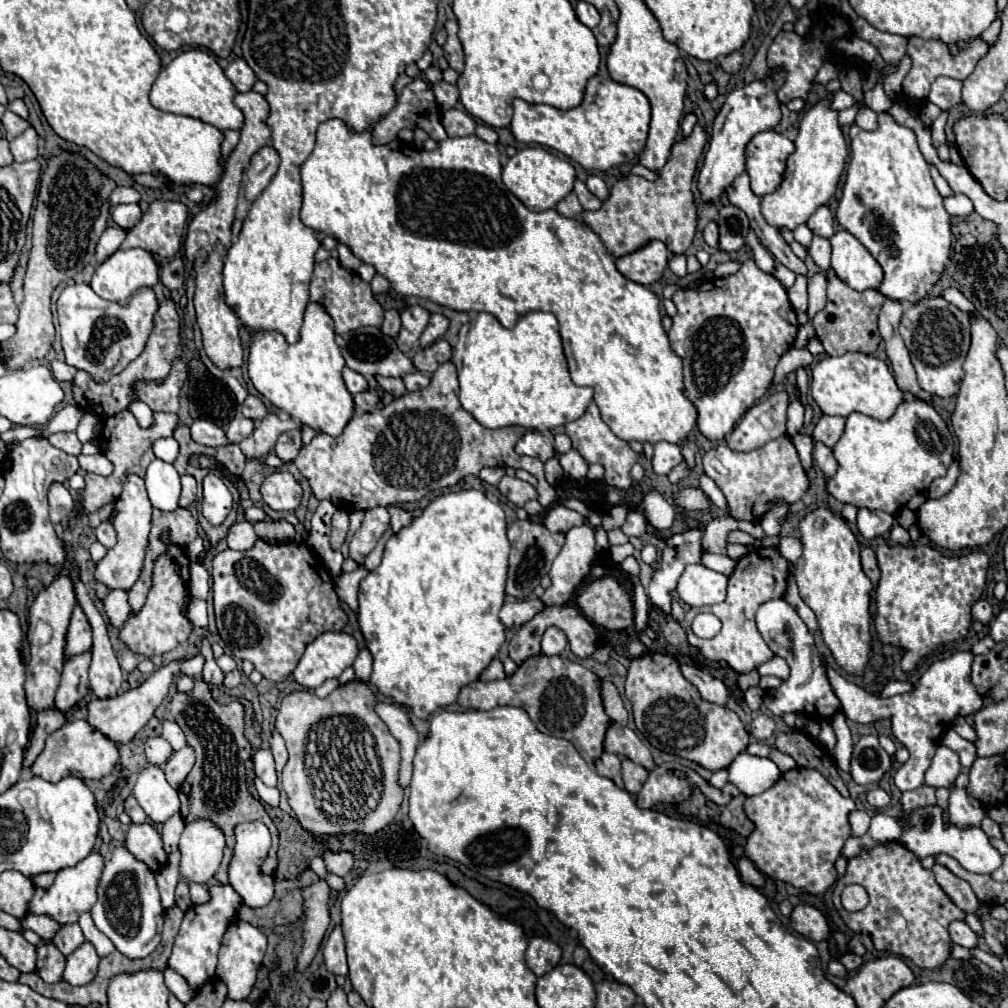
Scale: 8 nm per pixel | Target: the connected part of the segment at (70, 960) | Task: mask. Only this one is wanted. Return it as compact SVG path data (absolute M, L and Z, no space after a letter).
M84 942L78 946L68 958L66 958L66 968L64 968L64 982L72 986L84 986L92 982L92 972L96 974L98 970L98 954L90 942Z

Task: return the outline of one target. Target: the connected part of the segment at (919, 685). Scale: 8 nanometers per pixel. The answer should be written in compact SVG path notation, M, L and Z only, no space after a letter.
M956 652L946 660L934 662L926 670L926 674L916 682L916 690L912 690L908 694L898 694L892 698L880 698L880 696L864 692L862 688L858 688L850 680L846 680L832 666L828 666L824 656L822 656L822 666L826 670L828 682L836 694L836 698L840 700L842 712L846 714L846 718L850 718L854 722L862 722L862 724L868 724L868 722L874 722L880 718L892 720L894 736L910 752L910 760L906 764L902 764L894 776L896 778L894 784L902 792L914 790L914 788L924 784L924 774L930 768L930 762L932 762L934 752L936 752L936 744L940 742L940 736L948 730L942 726L952 724L960 716L972 716L982 708L982 696L976 692L976 686L970 684L972 662L974 662L972 652Z

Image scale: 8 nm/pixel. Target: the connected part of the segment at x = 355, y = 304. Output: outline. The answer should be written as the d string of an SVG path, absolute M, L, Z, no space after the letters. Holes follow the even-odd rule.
M328 258L316 264L310 280L310 300L324 304L326 312L334 318L336 334L344 334L360 326L380 326L384 320L384 310L376 302L370 284L362 282L358 274L352 274L346 268L342 268L336 258ZM324 296L326 296L326 302L324 302Z

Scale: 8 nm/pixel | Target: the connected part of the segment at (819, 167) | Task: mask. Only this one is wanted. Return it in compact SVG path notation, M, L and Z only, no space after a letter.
M818 102L810 110L804 112L798 138L794 140L796 152L788 158L784 180L776 192L762 196L762 216L776 230L794 230L800 224L806 224L808 218L834 196L840 174L844 170L844 162L848 156L846 140L842 136L842 128L836 120L838 112L830 108L830 102Z

